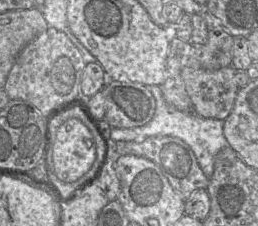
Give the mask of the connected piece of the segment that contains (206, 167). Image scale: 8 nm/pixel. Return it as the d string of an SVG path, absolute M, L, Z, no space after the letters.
M150 85L147 87L156 101L155 114L149 123L141 127L120 129L113 127L108 121L103 121L102 127L111 132L112 139L118 142L142 141L147 137L153 136L173 136L180 138L191 147L196 156L199 166L201 167L205 175L211 178L215 169L216 155L221 149L229 145L227 139L224 136L224 120L202 118L194 112L182 112L169 105L165 101L162 94L161 86Z

